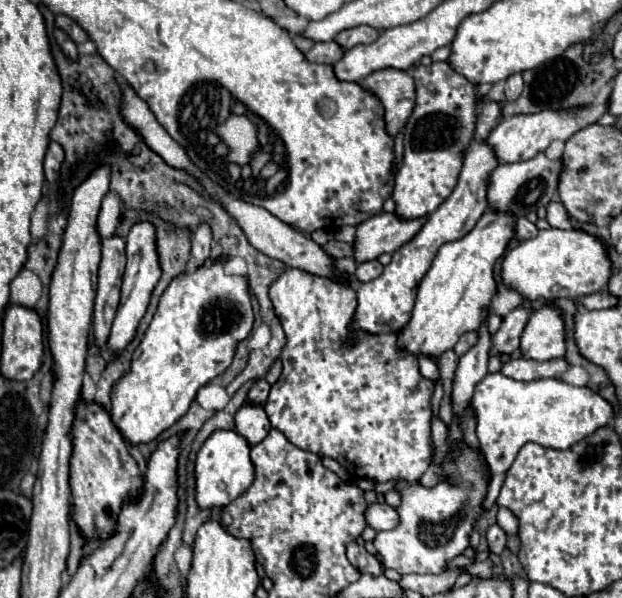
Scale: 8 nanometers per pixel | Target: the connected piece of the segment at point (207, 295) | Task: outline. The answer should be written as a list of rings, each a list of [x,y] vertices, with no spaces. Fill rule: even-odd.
[[[220,256],[194,272],[182,272],[164,290],[144,340],[132,354],[130,372],[112,392],[112,422],[128,442],[150,442],[180,420],[196,392],[230,366],[238,342],[248,338],[254,324],[248,278],[226,274],[226,262]]]

